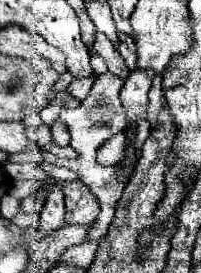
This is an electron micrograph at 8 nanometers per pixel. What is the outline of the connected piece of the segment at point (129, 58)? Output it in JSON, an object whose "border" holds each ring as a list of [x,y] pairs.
{"border":[[[119,32],[119,40],[121,40],[121,44],[117,46],[117,50],[119,50],[121,56],[125,58],[127,68],[129,68],[129,70],[135,70],[135,60],[137,60],[137,56],[135,56],[135,42],[133,42],[133,38],[127,36],[127,34],[123,34],[123,32]]]}

